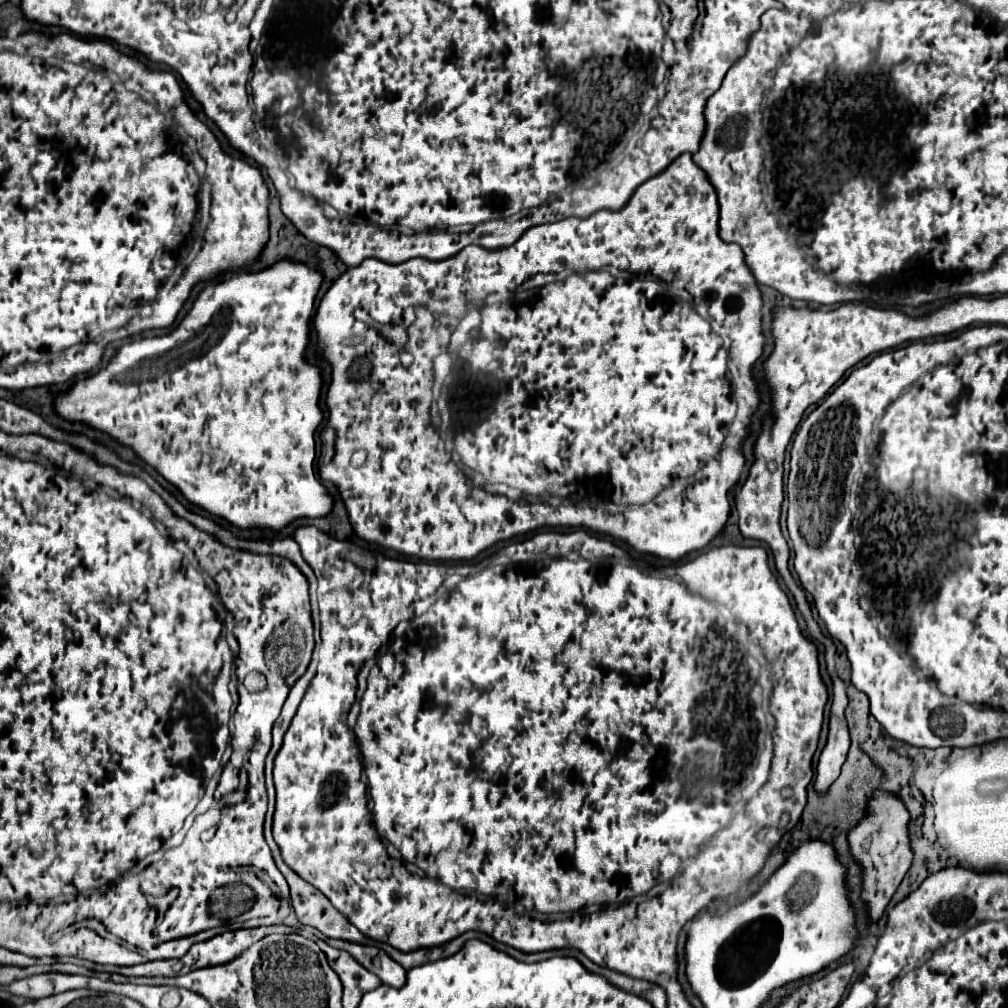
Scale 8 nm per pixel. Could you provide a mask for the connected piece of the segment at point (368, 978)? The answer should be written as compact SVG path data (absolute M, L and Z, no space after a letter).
M320 943L320 949L326 953L332 969L340 975L342 985L348 985L348 997L362 997L364 993L382 985L376 975L360 967L360 963L356 963L356 959L352 959L352 955L346 951L334 949L328 943Z

